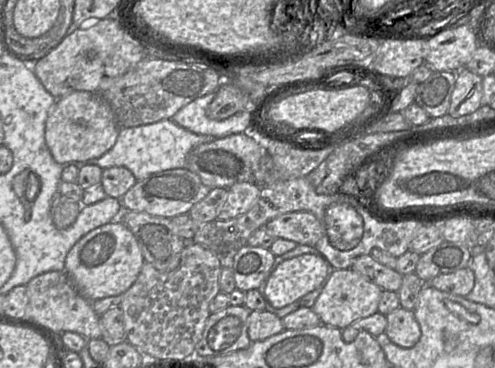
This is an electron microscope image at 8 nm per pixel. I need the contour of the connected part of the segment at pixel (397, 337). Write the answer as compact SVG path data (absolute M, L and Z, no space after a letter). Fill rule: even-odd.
M401 306L387 316L385 334L390 342L402 347L414 347L420 337L420 326L414 316L414 311L406 310Z

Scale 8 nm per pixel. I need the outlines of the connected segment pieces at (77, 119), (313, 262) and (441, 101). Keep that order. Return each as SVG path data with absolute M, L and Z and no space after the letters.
M74 91L56 99L45 123L45 143L53 159L68 165L101 157L116 143L120 126L111 105L99 92Z
M302 254L281 262L268 278L265 301L283 308L317 289L327 278L327 260L314 254Z
M433 72L426 81L418 85L414 102L430 118L443 116L448 113L455 83L456 72Z

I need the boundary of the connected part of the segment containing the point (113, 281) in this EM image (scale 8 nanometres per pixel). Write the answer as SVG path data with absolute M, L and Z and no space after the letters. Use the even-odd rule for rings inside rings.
M113 221L90 231L71 248L65 259L65 272L78 292L93 302L125 293L136 281L144 262L132 232L121 221Z

